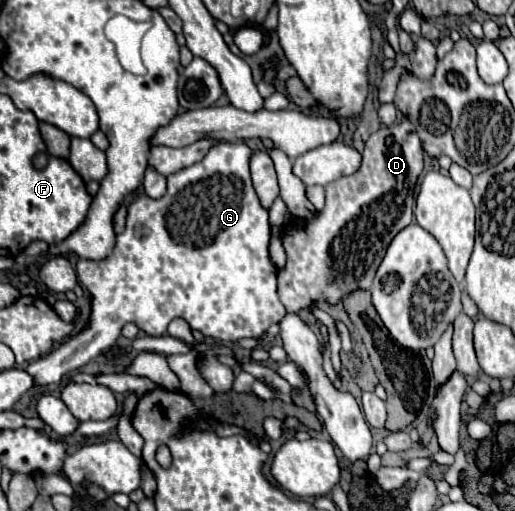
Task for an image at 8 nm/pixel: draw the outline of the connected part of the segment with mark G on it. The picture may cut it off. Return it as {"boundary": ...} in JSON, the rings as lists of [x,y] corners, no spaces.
{"boundary":[[[216,143],[202,161],[168,175],[168,191],[164,197],[152,199],[146,193],[134,197],[134,201],[128,205],[126,229],[116,237],[112,253],[100,261],[78,261],[78,281],[92,295],[90,319],[78,335],[70,337],[46,357],[40,357],[24,367],[38,377],[38,385],[60,383],[64,375],[78,371],[90,359],[110,349],[126,323],[134,323],[140,331],[160,337],[166,333],[168,323],[174,317],[182,317],[204,337],[220,339],[224,343],[238,343],[244,337],[264,335],[270,325],[278,323],[286,315],[286,309],[276,293],[278,269],[268,251],[268,211],[262,207],[250,181],[250,153],[252,151],[246,143]]]}

